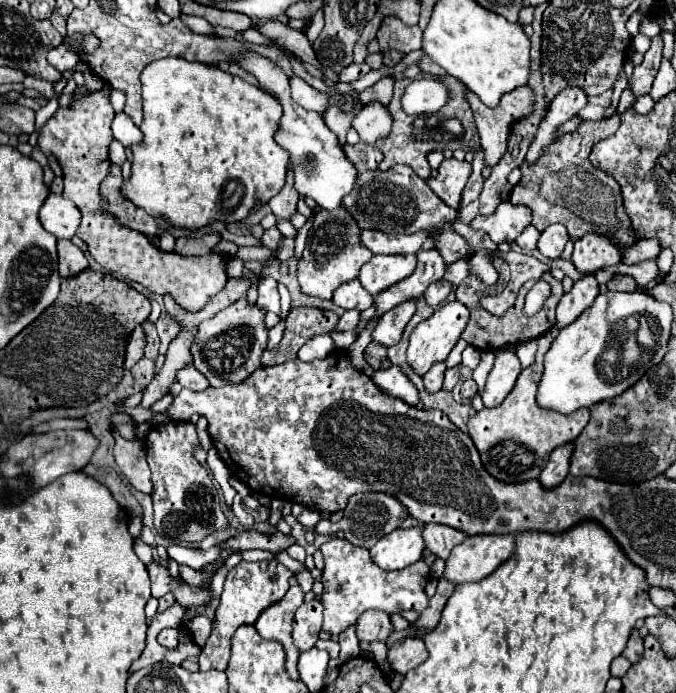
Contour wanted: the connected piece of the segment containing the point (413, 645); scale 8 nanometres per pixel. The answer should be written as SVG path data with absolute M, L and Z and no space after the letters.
M400 639L396 645L392 645L388 649L388 661L390 661L390 667L396 671L396 673L402 673L406 675L408 671L416 669L420 663L424 663L428 657L428 651L426 651L426 645L422 639Z

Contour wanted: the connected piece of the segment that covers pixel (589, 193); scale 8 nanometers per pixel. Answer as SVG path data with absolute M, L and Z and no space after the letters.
M612 115L610 119L602 121L584 121L584 125L580 125L576 131L556 139L544 151L544 157L540 157L540 161L532 165L522 163L522 179L510 193L510 201L528 205L534 215L532 225L540 231L544 231L552 223L562 223L568 229L572 241L594 231L614 237L620 249L634 243L636 237L632 233L630 219L622 207L620 185L614 181L614 177L592 167L588 161L592 145L614 135L618 127L620 117Z

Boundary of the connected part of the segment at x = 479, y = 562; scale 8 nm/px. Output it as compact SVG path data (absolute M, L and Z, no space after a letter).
M476 535L456 545L446 559L444 579L476 583L488 577L514 551L514 535Z

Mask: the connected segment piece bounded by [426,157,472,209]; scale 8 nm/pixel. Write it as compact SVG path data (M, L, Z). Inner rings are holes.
M450 157L442 161L436 179L428 179L426 183L446 205L456 209L456 205L460 205L460 193L470 177L470 171L472 171L472 165L466 159L458 161Z

